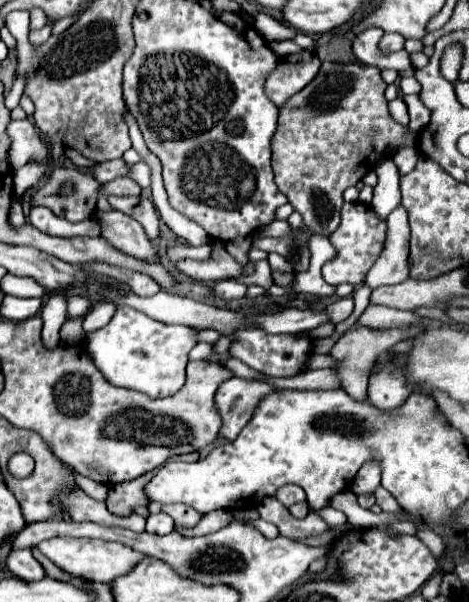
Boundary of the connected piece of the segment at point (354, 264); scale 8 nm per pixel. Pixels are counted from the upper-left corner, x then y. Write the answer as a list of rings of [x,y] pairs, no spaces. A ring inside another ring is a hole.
[[[345,202],[343,208],[341,208],[341,224],[329,236],[333,248],[337,250],[337,256],[323,264],[325,282],[331,284],[331,286],[337,286],[337,284],[343,284],[343,282],[349,282],[353,286],[363,284],[369,268],[375,264],[375,260],[383,252],[385,238],[387,238],[387,222],[381,220],[369,204],[363,204],[363,202],[347,204]]]

